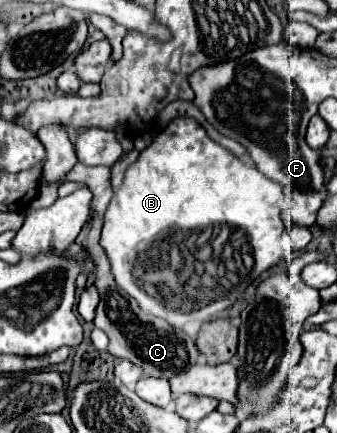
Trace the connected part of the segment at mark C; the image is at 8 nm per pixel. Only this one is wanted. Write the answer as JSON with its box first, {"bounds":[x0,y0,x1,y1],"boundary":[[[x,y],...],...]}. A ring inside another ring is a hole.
{"bounds":[64,163,198,379],"boundary":[[[76,163],[74,169],[66,175],[64,182],[73,181],[86,183],[88,189],[94,193],[94,199],[92,199],[92,213],[90,213],[90,219],[88,223],[84,225],[80,237],[78,237],[78,245],[88,253],[90,261],[94,263],[94,271],[96,271],[96,279],[94,279],[94,285],[100,293],[100,303],[98,303],[98,309],[96,309],[96,319],[94,319],[94,325],[98,329],[102,329],[108,339],[110,339],[110,347],[108,351],[114,355],[114,357],[120,357],[120,359],[128,359],[132,361],[134,365],[138,365],[144,375],[148,377],[166,377],[170,379],[172,375],[180,373],[184,367],[188,365],[194,365],[196,359],[198,359],[198,349],[194,345],[194,339],[190,339],[182,329],[178,327],[172,327],[168,325],[164,319],[160,317],[152,317],[148,313],[144,313],[138,303],[126,293],[122,291],[112,273],[110,273],[110,265],[108,265],[108,257],[104,253],[104,249],[100,247],[100,229],[102,229],[102,217],[104,217],[104,211],[112,199],[112,187],[110,187],[110,167],[86,167],[82,163]]]}

